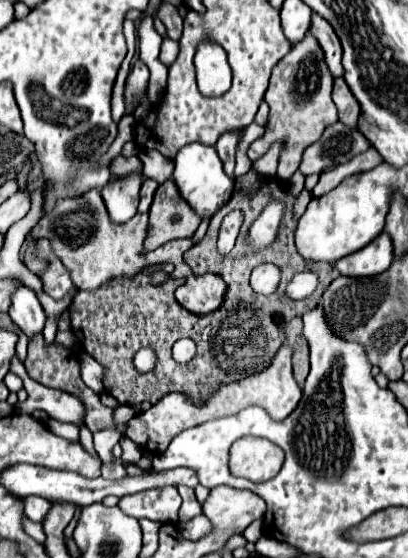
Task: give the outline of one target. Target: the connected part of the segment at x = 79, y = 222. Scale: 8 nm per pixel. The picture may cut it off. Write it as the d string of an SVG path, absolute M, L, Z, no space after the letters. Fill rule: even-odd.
M89 190L83 198L63 198L63 202L57 202L55 210L47 218L41 218L31 230L31 238L47 238L51 242L51 248L55 248L55 254L79 290L97 290L113 278L133 278L147 266L167 262L175 266L176 278L185 278L187 282L187 278L194 275L183 261L183 254L193 245L191 237L171 240L143 256L141 248L147 236L147 218L147 214L135 214L125 224L115 224L107 216L99 190Z

